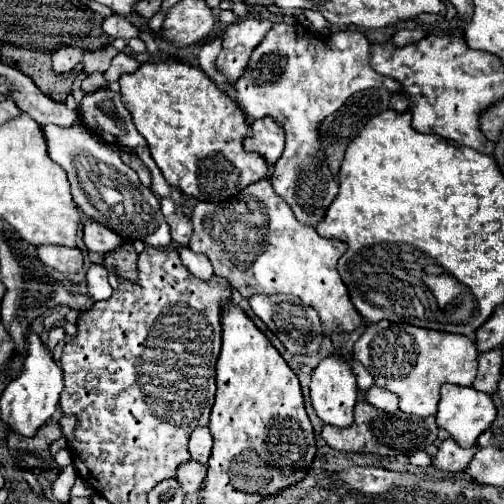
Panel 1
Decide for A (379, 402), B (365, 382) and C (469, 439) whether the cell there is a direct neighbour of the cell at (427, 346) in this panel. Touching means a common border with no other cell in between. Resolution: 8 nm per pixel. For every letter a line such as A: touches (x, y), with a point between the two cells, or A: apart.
A: touches (391, 392)
B: touches (366, 369)
C: touches (442, 386)

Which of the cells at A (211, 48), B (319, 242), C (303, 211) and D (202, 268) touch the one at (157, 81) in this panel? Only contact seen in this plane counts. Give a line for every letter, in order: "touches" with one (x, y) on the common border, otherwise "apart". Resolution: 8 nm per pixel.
A: touches (213, 81)
B: touches (235, 195)
C: touches (240, 108)
D: apart

